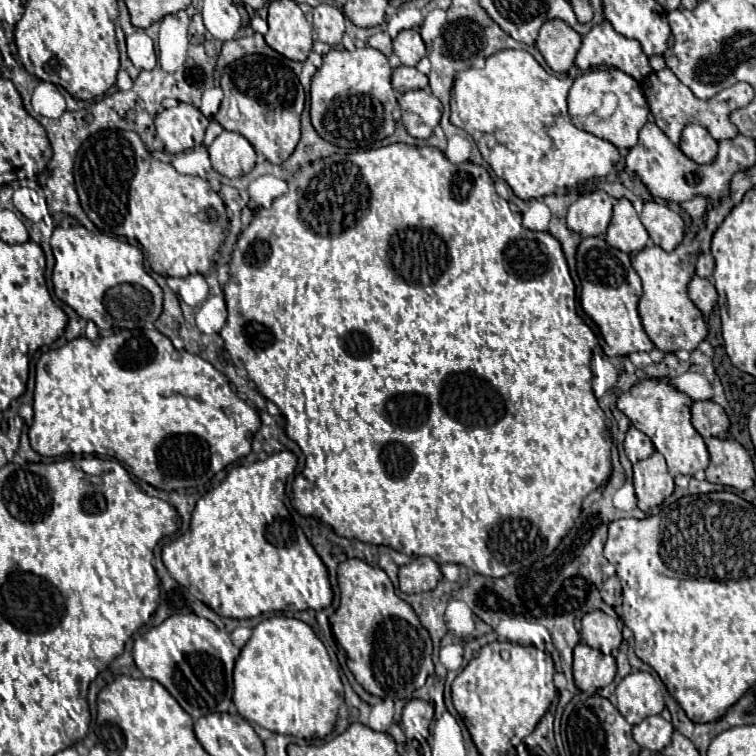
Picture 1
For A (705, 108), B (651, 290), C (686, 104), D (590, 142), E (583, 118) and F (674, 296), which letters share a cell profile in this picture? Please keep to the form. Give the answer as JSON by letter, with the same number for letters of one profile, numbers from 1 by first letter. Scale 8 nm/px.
{"A":1,"B":2,"C":1,"D":3,"E":4,"F":2}

